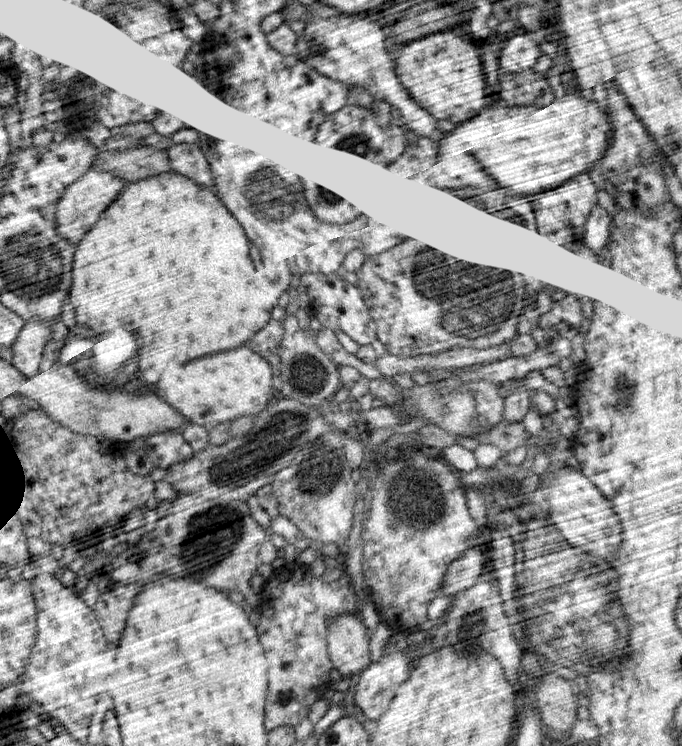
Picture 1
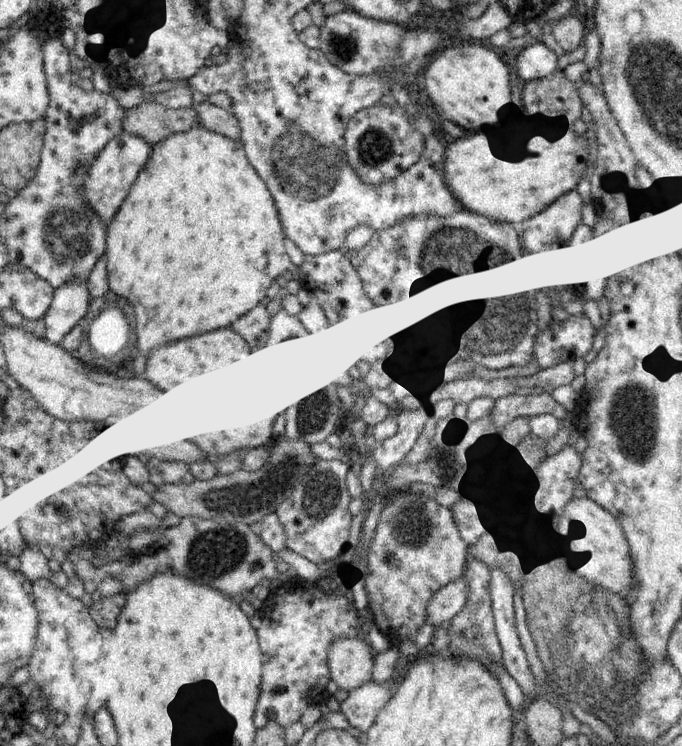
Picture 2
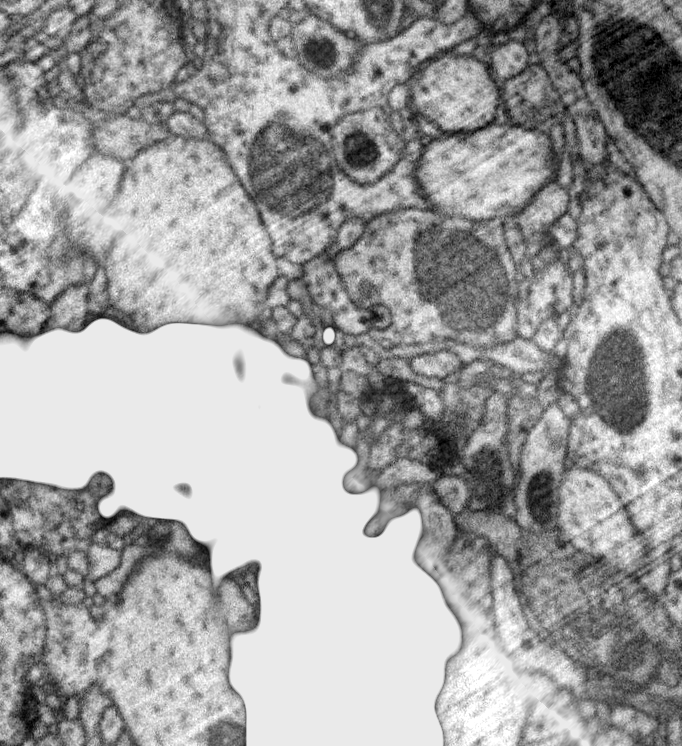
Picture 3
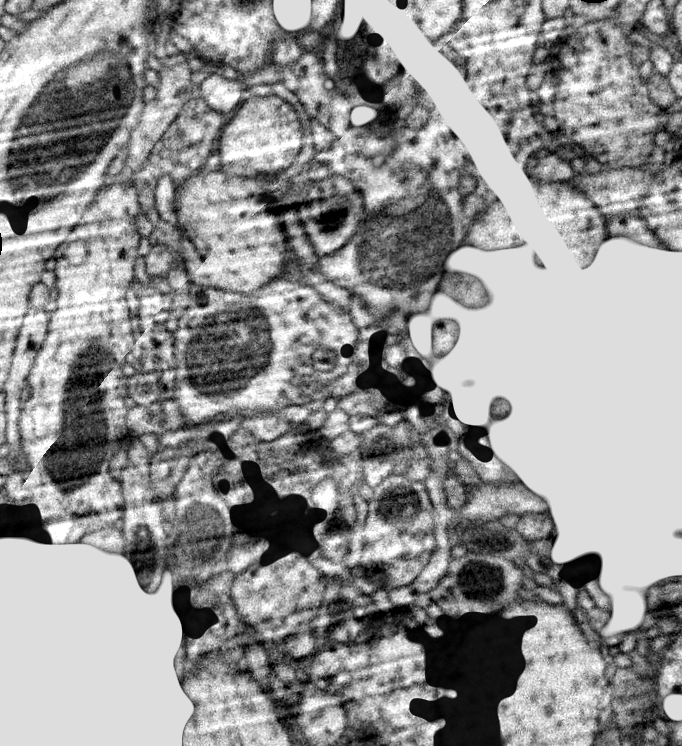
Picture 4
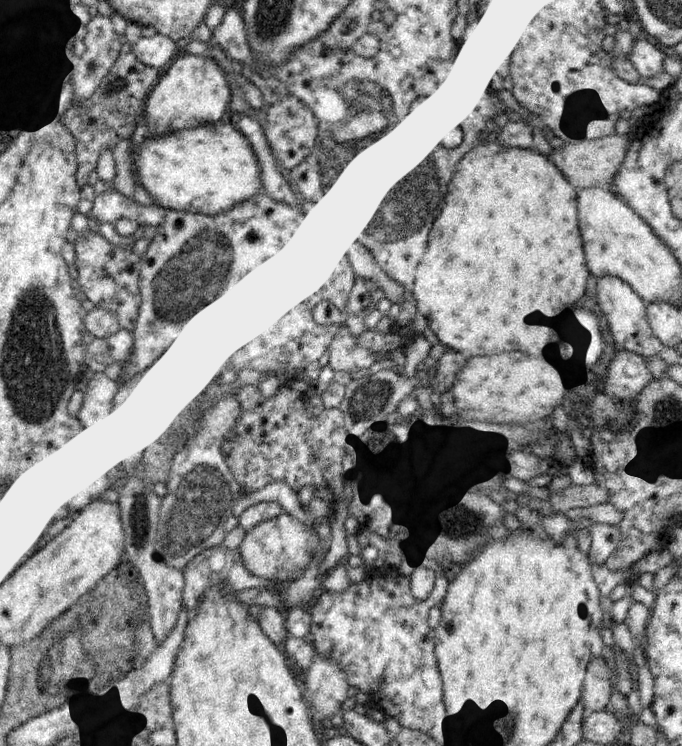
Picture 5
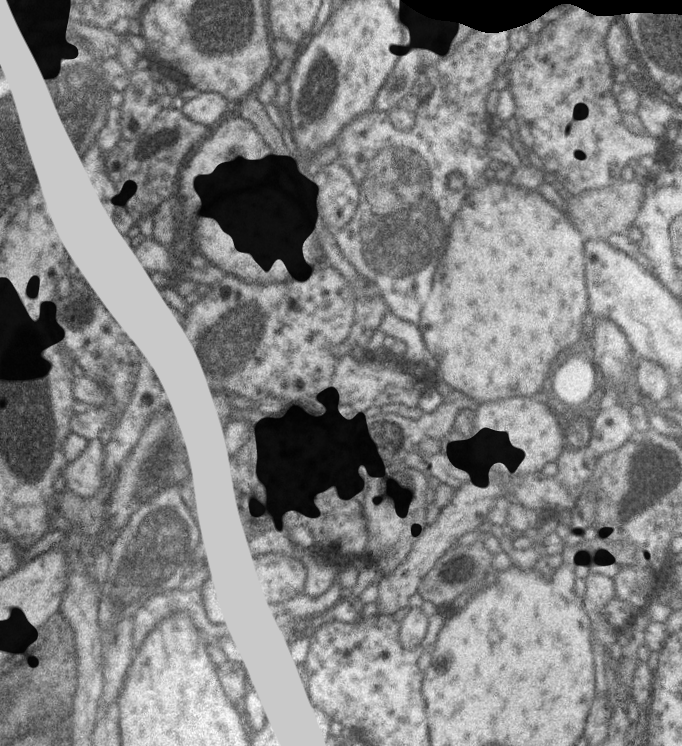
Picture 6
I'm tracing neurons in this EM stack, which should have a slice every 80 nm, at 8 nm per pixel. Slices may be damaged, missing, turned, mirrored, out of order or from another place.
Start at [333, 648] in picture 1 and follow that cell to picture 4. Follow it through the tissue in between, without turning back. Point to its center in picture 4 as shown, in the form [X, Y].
[319, 716]

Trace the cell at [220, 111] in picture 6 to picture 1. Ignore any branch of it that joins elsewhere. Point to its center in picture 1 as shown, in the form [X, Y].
[521, 54]

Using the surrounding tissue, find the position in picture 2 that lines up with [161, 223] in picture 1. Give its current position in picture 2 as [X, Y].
[193, 188]

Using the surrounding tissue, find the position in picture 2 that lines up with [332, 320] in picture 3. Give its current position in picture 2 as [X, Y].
[341, 312]

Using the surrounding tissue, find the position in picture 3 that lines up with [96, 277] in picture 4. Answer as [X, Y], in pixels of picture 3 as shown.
[626, 246]

